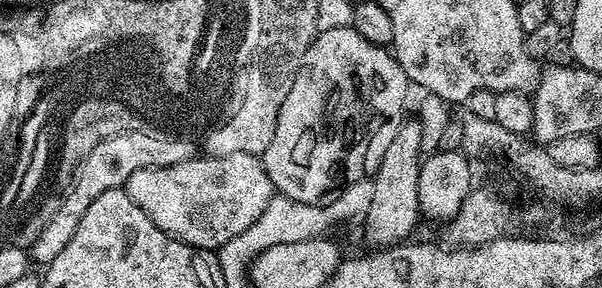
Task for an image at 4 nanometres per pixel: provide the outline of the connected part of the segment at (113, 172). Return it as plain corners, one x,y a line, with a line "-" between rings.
144,134
125,137
113,135
112,138
97,143
91,157
79,163
73,177
75,186
72,187
71,194
59,201
56,214
49,219
43,229
37,232
38,266
46,267
53,259
57,259
57,255
61,255
65,243
73,239
73,231
77,231
77,223
81,223
81,215
89,211
89,203
93,203
97,195
105,195
105,191
110,189
124,188
133,171
145,167
169,167
173,163
192,160
196,153
191,145
180,144
180,141
164,141
163,138
153,138

